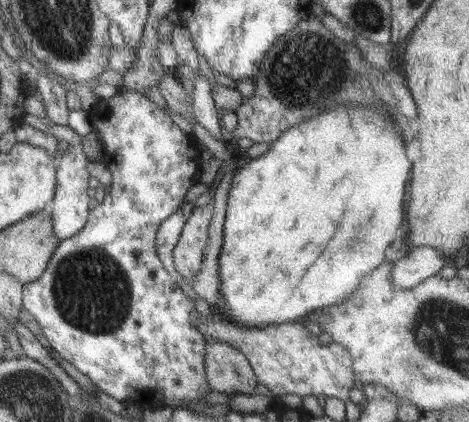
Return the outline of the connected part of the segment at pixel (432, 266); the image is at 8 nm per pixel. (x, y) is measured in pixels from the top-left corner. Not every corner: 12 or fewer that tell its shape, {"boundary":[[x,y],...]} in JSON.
{"boundary":[[419,246],[393,263],[391,280],[415,288],[451,265],[439,250]]}

